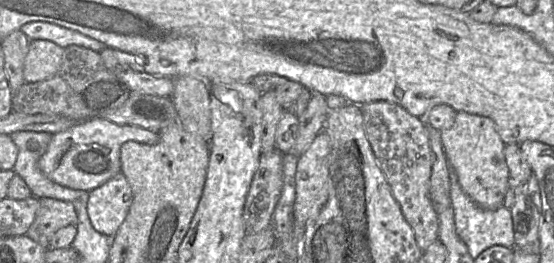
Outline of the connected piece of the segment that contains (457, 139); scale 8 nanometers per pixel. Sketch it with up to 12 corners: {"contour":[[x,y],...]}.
{"contour":[[457,112],[441,131],[479,206],[503,207],[509,169],[495,122]]}

